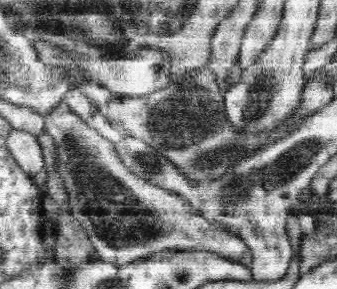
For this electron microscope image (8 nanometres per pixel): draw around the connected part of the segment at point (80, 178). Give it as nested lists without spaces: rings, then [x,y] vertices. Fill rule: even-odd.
[[[59,104],[57,109],[51,110],[51,114],[45,114],[44,121],[46,132],[51,135],[58,150],[56,171],[66,186],[70,213],[81,223],[85,234],[90,238],[93,248],[98,252],[100,265],[126,265],[161,250],[202,250],[251,268],[253,254],[243,239],[230,230],[217,226],[216,222],[203,218],[182,196],[163,190],[133,174],[119,158],[115,145],[73,114],[73,111],[69,109],[62,112]]]

